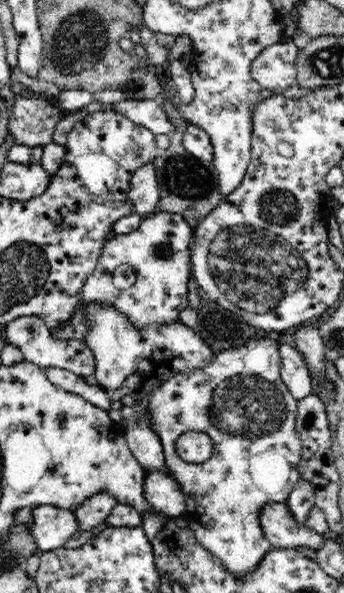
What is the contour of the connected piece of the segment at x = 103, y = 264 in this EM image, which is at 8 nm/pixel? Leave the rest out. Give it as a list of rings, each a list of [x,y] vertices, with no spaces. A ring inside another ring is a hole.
[[[156,210],[145,216],[135,232],[113,235],[102,247],[96,270],[85,280],[76,316],[60,332],[51,332],[53,337],[83,341],[85,320],[83,320],[82,305],[86,303],[112,304],[138,327],[174,321],[189,304],[188,279],[193,273],[190,250],[192,238],[193,229],[182,215],[162,210]],[[122,264],[130,264],[136,270],[134,284],[130,284],[128,288],[118,288],[118,284],[114,282],[120,278],[130,282],[128,272],[118,270]]]

